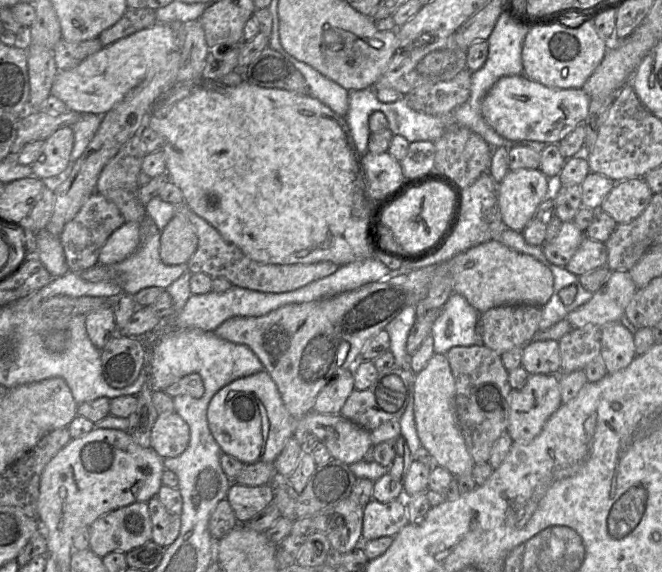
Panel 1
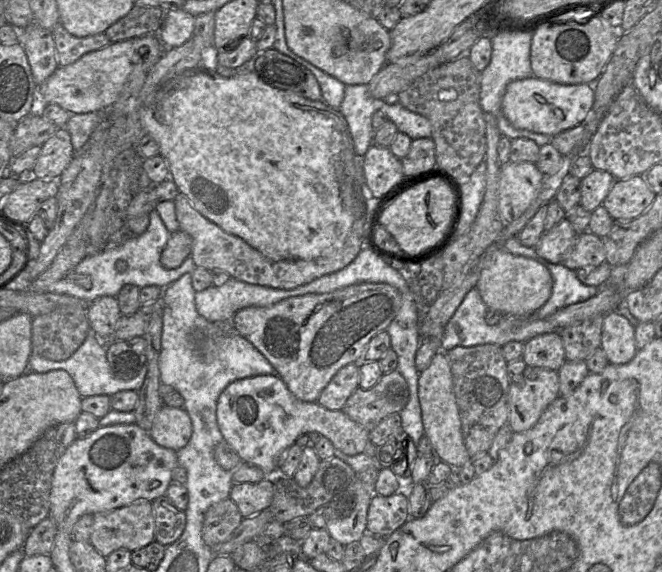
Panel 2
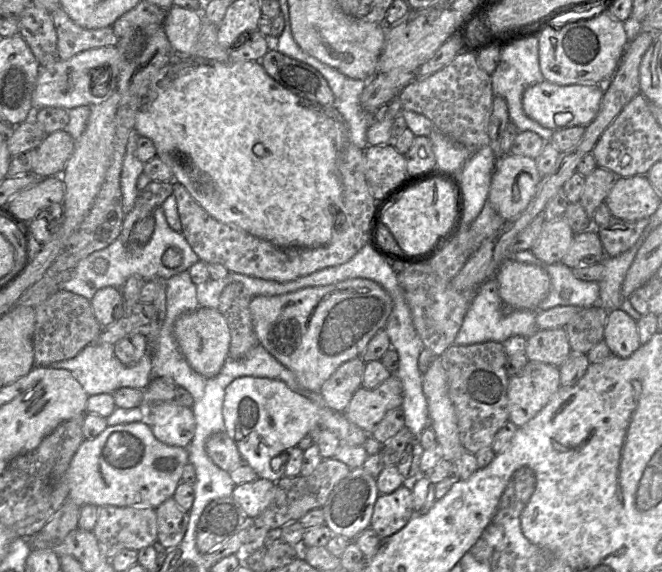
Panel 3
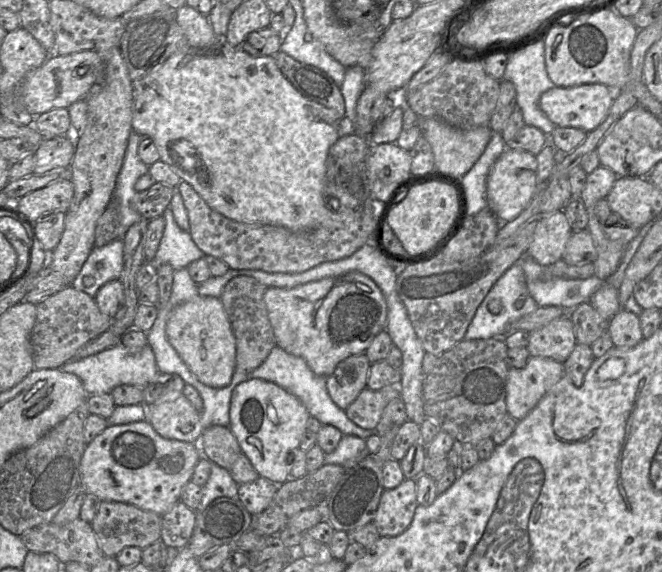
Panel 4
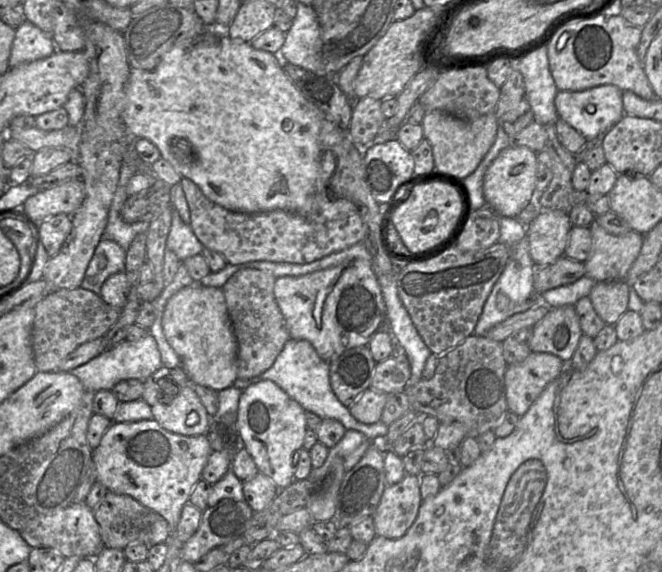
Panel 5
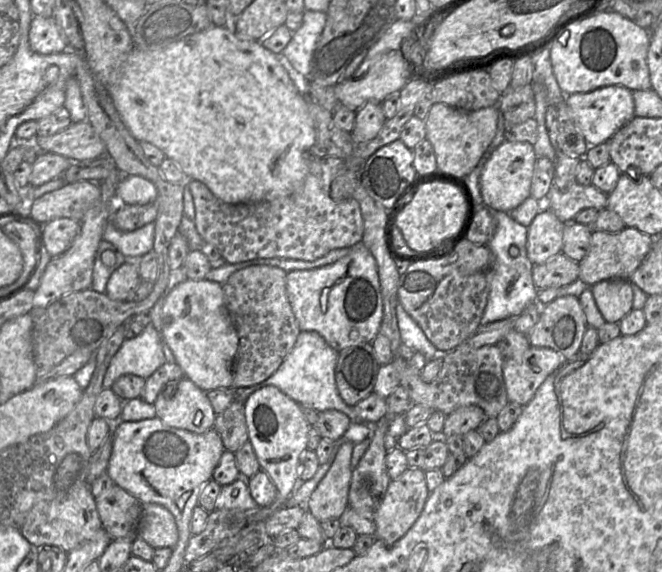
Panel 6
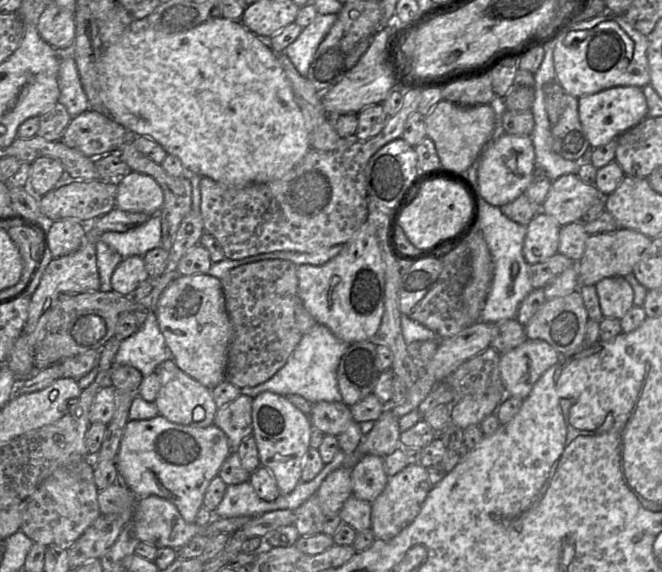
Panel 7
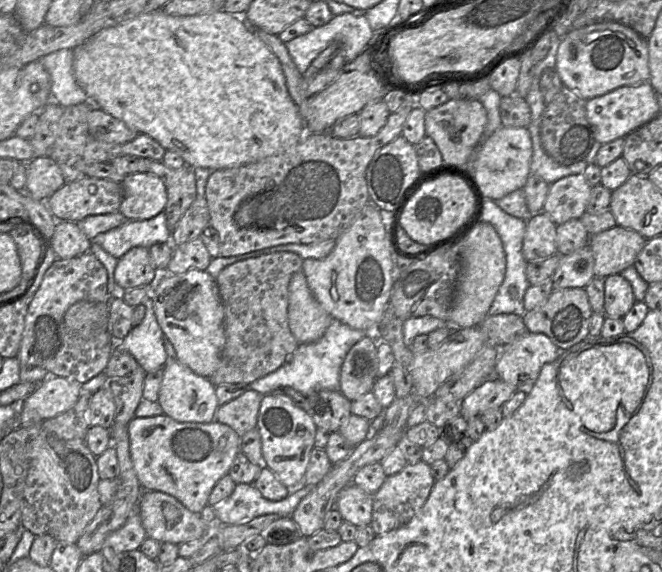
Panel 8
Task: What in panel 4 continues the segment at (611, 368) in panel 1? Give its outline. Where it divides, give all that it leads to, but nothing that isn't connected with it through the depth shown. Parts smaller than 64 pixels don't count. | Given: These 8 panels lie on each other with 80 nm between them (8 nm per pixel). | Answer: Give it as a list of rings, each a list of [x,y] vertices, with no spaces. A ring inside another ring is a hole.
[[[622,308],[607,325],[613,345],[620,348],[631,348],[643,339],[639,316]]]

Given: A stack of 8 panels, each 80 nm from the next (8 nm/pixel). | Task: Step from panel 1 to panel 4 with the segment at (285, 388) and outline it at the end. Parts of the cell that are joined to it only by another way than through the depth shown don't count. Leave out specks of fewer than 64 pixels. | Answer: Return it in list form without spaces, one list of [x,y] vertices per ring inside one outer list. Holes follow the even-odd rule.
[[[352,271],[290,289],[269,287],[264,302],[276,346],[305,360],[318,376],[328,377],[347,357],[365,353],[376,335],[385,329],[387,304],[376,283]]]

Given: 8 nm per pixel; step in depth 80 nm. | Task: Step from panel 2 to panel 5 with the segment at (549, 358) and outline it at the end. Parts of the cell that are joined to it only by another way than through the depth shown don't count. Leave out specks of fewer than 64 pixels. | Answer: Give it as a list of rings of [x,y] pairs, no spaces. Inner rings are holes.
[[[574,305],[550,308],[545,316],[532,328],[532,335],[527,342],[532,352],[550,353],[569,363],[583,333]]]

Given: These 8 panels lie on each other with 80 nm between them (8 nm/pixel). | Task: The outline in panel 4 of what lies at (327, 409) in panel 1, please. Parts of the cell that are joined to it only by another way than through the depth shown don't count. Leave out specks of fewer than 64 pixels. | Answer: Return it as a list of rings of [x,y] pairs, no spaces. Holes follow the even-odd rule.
[[[365,353],[351,355],[326,378],[329,396],[339,408],[345,411],[367,387],[370,366]]]

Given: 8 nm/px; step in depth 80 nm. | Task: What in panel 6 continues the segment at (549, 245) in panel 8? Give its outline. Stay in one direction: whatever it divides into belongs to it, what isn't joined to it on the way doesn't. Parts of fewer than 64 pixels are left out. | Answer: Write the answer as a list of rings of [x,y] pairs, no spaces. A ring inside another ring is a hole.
[[[543,207],[527,227],[526,251],[533,265],[541,264],[562,253],[563,223],[547,207]]]

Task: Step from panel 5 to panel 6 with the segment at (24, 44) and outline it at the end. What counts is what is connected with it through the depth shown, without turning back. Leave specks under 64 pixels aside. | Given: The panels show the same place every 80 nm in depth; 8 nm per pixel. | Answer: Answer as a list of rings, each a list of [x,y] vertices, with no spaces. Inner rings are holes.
[[[33,15],[29,28],[29,45],[32,51],[42,55],[68,49],[65,36],[52,16]]]

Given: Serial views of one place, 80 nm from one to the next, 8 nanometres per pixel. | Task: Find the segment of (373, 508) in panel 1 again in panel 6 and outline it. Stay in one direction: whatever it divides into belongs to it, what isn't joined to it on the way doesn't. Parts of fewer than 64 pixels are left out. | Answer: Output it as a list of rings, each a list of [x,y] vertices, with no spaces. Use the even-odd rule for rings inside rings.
[[[408,468],[397,479],[391,480],[381,503],[374,512],[375,539],[391,546],[402,538],[420,516],[429,493],[425,472],[421,468]]]

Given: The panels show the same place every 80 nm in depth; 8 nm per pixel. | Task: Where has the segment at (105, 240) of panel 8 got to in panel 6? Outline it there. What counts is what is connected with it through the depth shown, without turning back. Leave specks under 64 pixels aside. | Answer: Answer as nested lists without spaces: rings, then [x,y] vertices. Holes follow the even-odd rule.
[[[109,219],[102,238],[112,243],[127,260],[138,260],[151,251],[154,245],[155,221],[132,231],[121,231]]]

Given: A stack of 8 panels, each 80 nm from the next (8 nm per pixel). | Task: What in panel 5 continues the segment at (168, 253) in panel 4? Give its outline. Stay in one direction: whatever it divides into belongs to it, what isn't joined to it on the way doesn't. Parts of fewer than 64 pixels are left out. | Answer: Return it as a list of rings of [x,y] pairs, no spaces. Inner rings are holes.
[[[172,210],[172,222],[166,241],[166,249],[175,253],[180,261],[188,257],[200,254],[203,249],[202,243],[194,234],[190,224],[185,224],[179,213]]]

